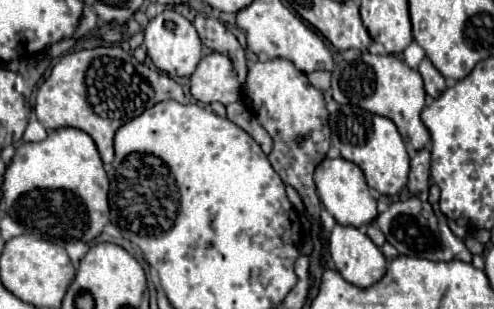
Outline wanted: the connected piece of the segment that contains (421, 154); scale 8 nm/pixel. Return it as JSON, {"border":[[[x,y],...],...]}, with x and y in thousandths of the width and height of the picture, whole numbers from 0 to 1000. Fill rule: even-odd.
{"border":[[[854,479],[842,492],[842,505],[830,518],[830,583],[826,615],[834,628],[850,628],[866,608],[870,576],[870,485]]]}

